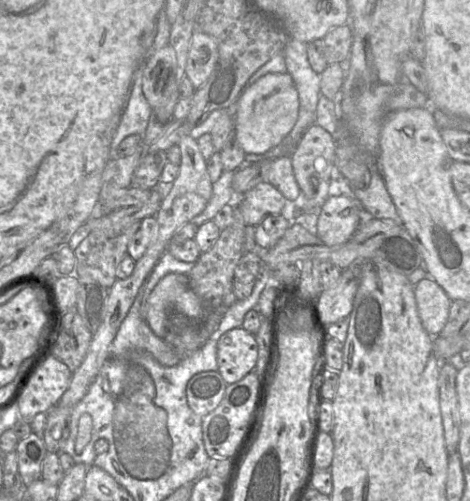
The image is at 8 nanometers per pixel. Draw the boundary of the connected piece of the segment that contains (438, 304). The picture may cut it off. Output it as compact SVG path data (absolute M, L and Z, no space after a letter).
M425 277L414 286L418 314L424 329L432 337L440 334L447 323L452 300L431 277Z

